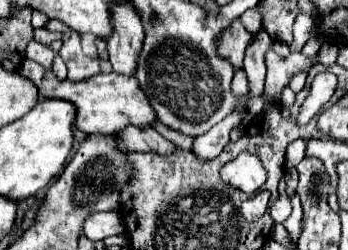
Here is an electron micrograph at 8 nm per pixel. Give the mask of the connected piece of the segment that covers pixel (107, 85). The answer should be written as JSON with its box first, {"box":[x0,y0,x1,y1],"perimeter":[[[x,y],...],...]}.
{"box":[19,59,155,135],"perimeter":[[[29,59],[21,65],[19,75],[25,75],[29,81],[33,81],[39,95],[43,95],[47,99],[63,99],[63,101],[73,103],[73,107],[77,111],[75,125],[79,131],[83,131],[87,135],[91,135],[91,133],[113,135],[113,131],[121,131],[121,127],[127,127],[127,125],[149,127],[155,121],[153,109],[149,107],[149,101],[145,99],[145,95],[141,95],[141,89],[137,87],[137,79],[133,79],[133,77],[119,75],[119,73],[107,73],[107,75],[97,73],[97,75],[77,81],[77,83],[69,81],[69,79],[59,81],[53,71],[47,71]]]}

